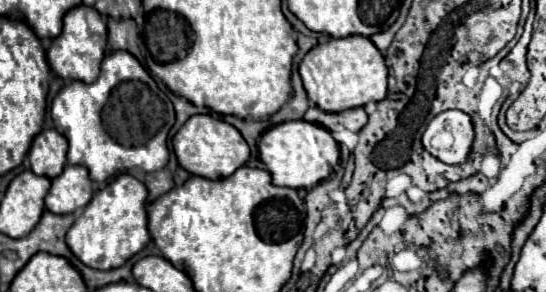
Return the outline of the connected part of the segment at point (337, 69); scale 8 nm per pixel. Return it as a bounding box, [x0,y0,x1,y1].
[300,36,388,112]

